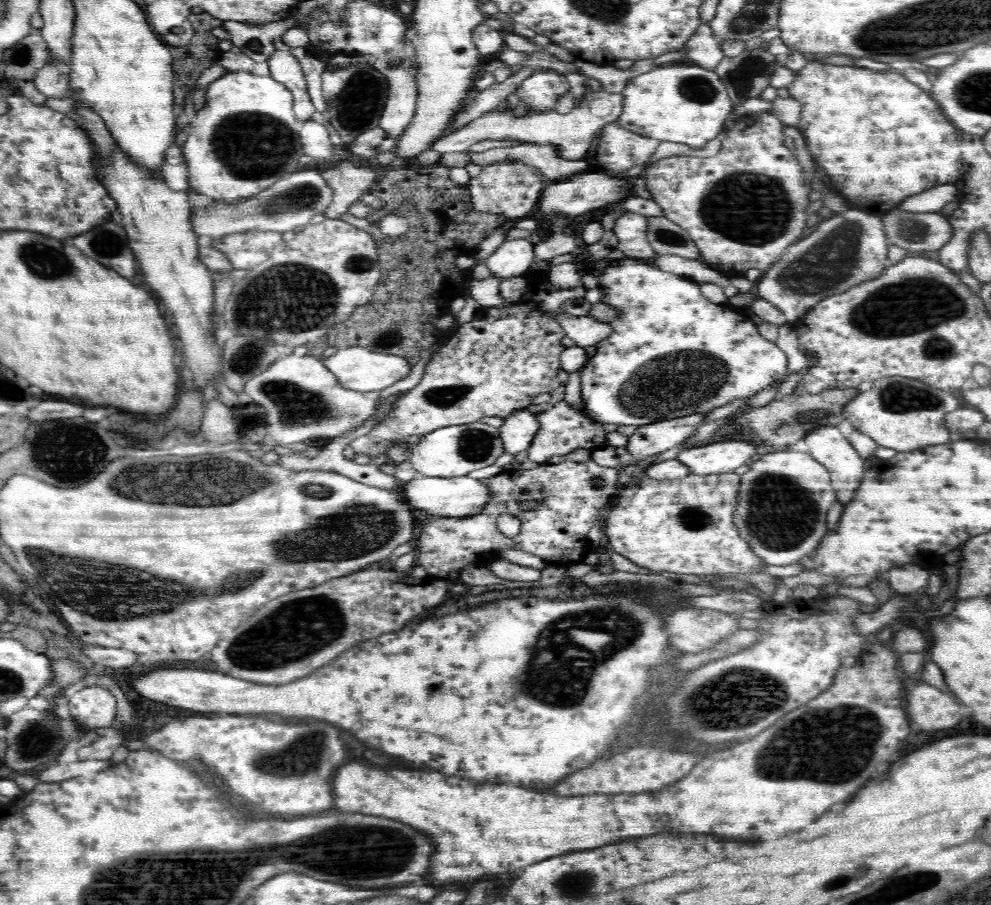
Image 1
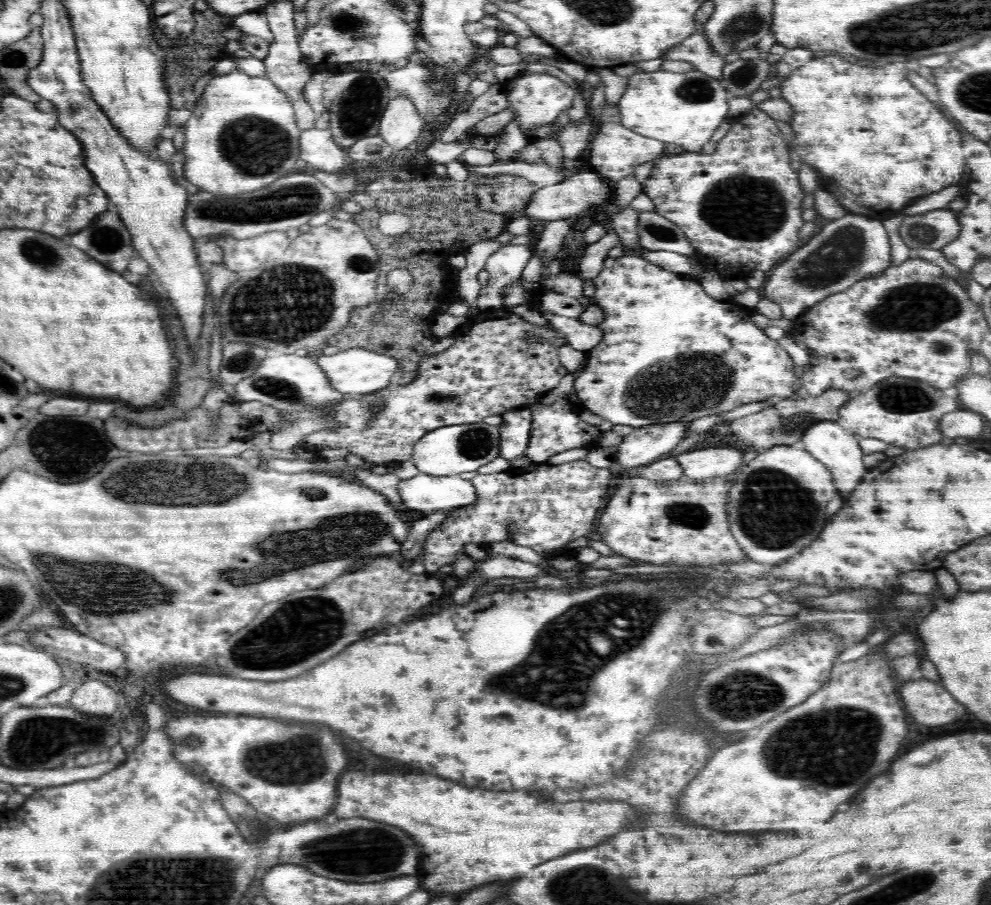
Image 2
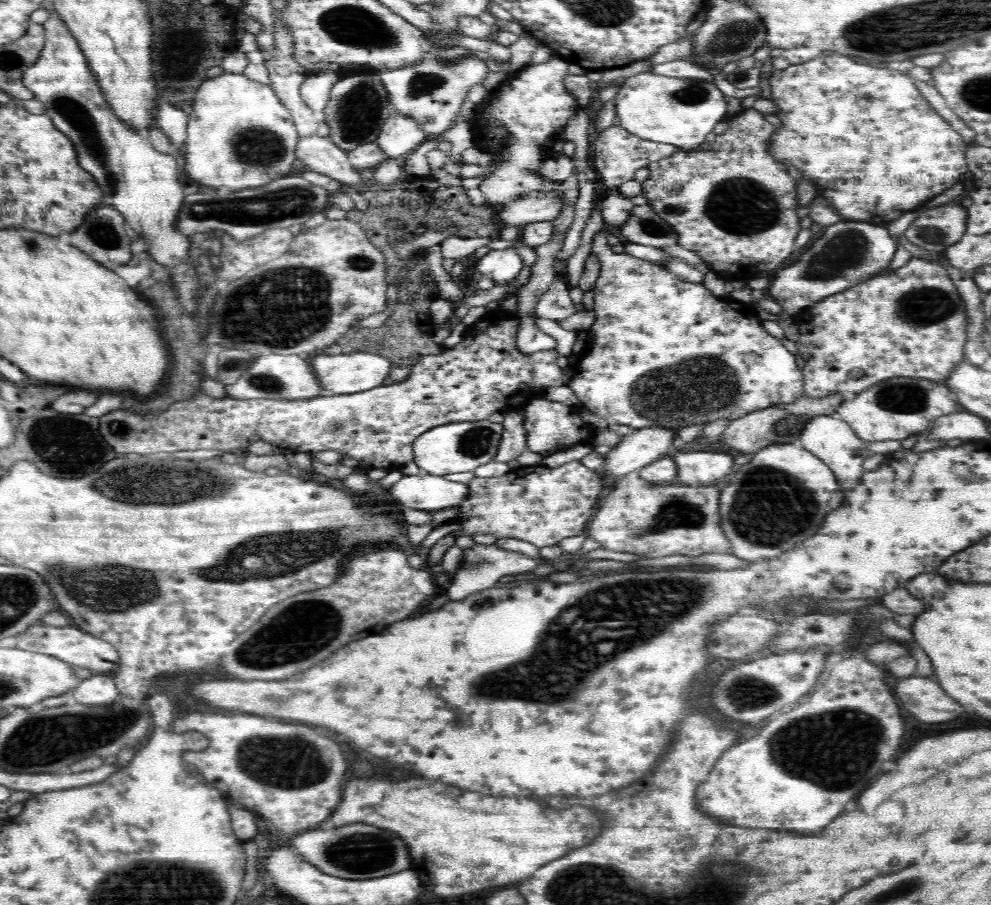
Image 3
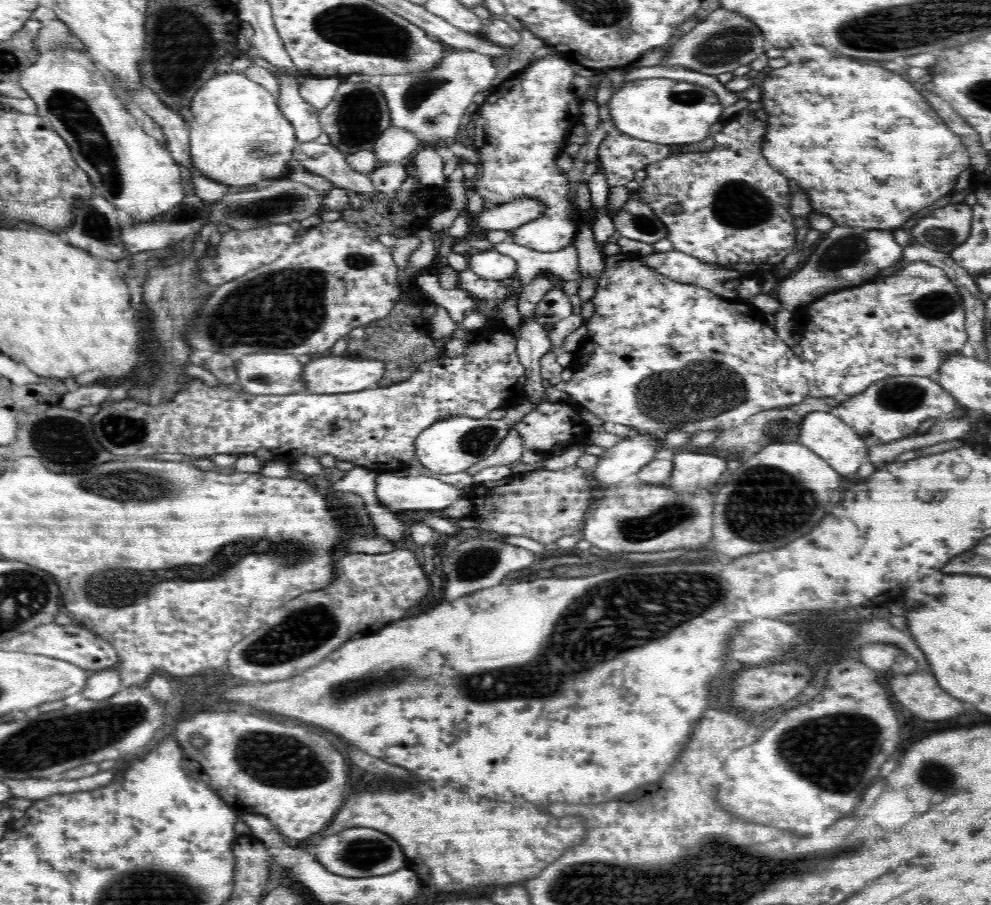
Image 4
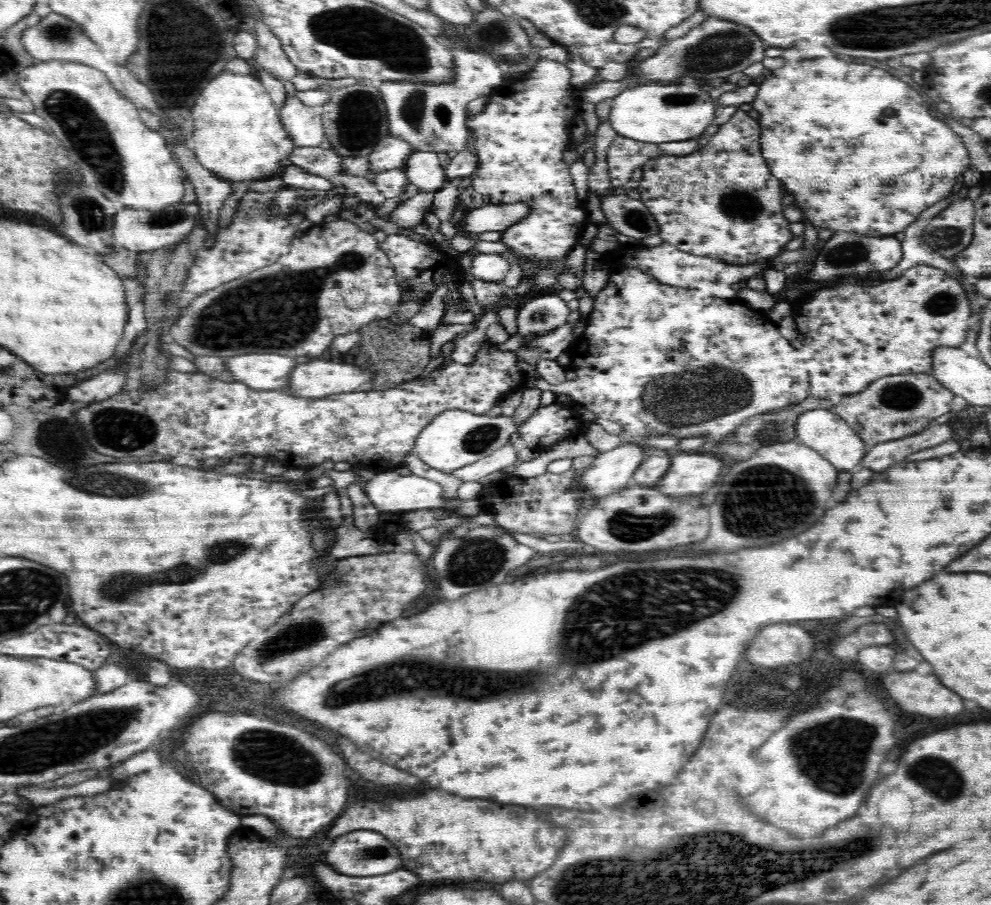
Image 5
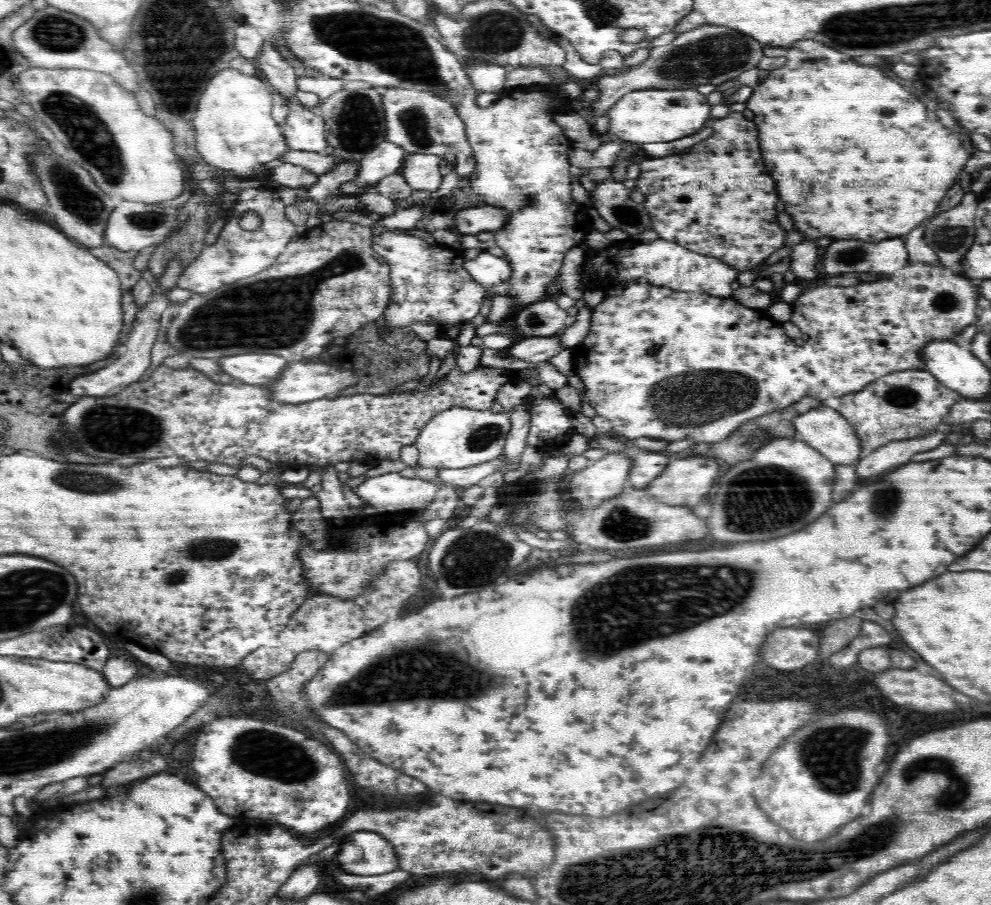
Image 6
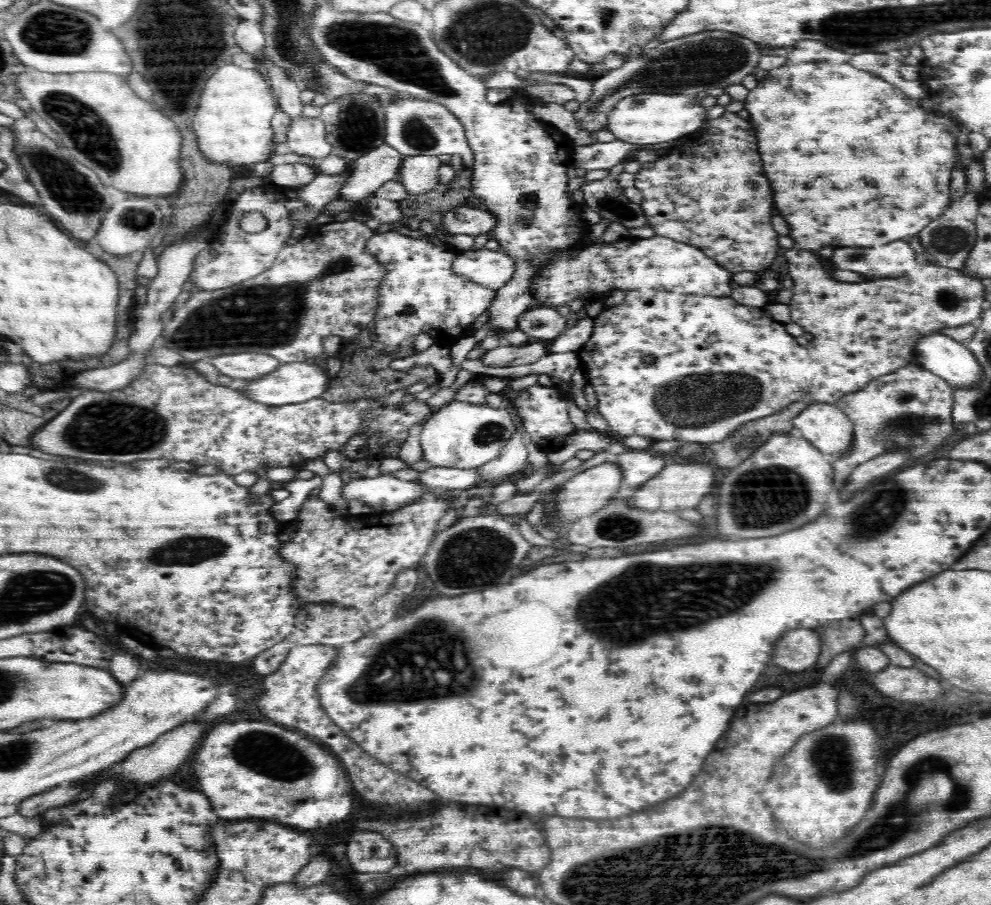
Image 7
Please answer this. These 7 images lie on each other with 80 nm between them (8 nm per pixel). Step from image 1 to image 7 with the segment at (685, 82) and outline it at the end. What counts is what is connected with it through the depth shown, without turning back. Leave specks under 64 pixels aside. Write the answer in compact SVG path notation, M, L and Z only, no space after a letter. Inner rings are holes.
M636 94L620 100L607 119L607 128L618 140L641 145L658 144L680 139L684 134L696 133L706 120L706 110L700 105L700 101L692 96Z

